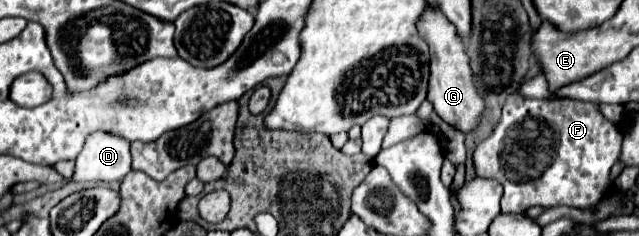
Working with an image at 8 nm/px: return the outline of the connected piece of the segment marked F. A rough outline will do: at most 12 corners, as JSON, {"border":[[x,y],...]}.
{"border":[[513,91],[473,153],[501,213],[595,209],[621,157],[597,103]]}

